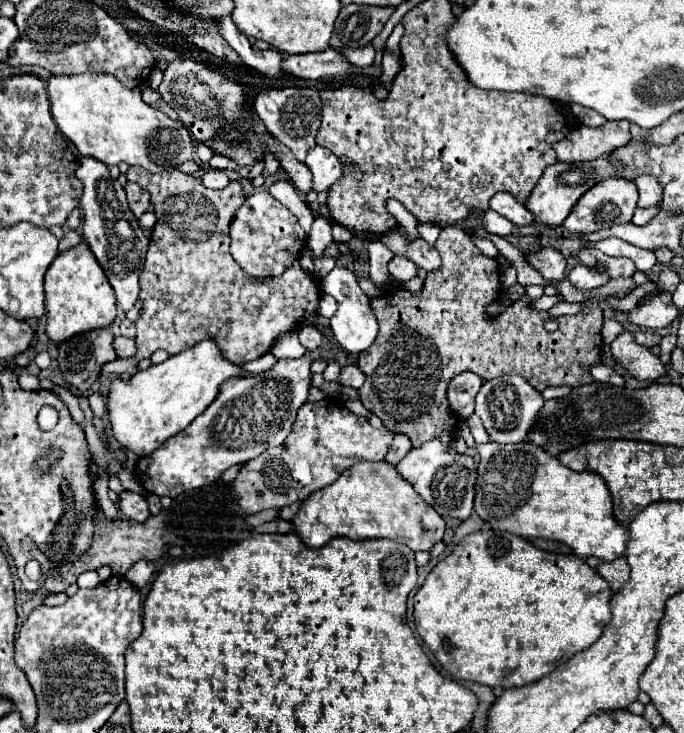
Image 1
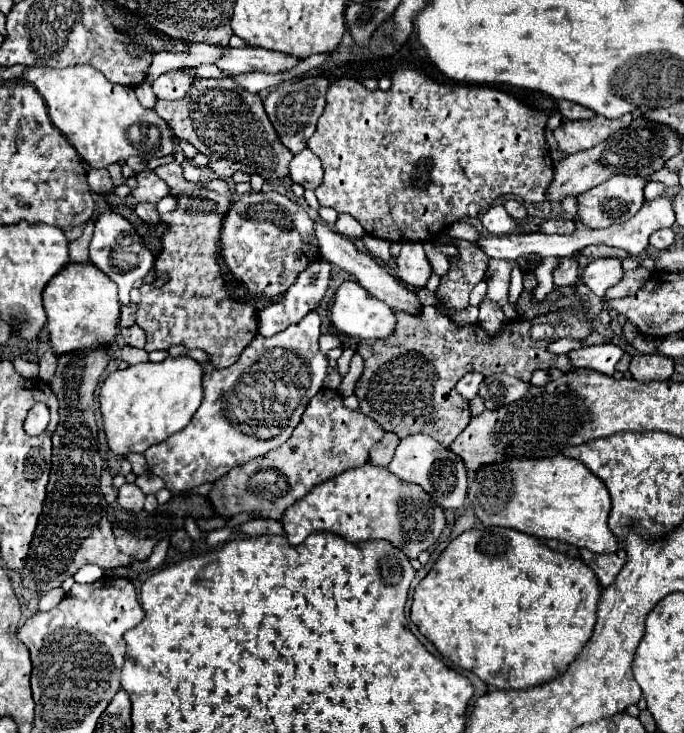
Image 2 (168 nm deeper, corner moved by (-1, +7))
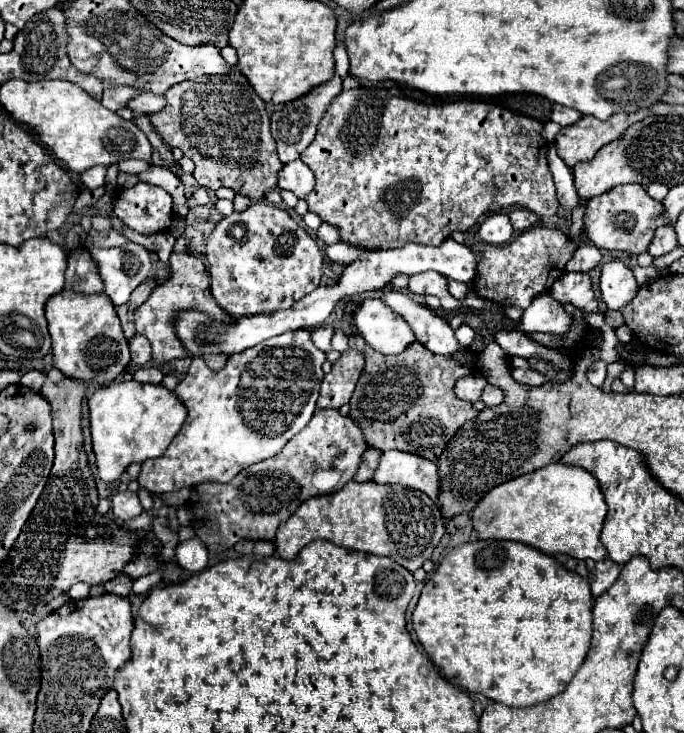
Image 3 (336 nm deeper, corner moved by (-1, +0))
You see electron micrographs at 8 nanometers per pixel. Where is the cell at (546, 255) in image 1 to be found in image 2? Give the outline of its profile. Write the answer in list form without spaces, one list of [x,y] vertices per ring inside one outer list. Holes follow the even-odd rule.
[[[560,257],[558,267],[554,269],[554,285],[574,285],[578,279],[578,263],[574,257]]]

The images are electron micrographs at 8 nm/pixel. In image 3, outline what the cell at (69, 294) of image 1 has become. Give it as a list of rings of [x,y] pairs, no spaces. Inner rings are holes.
[[[62,290],[48,300],[46,318],[52,336],[54,366],[68,378],[106,386],[126,372],[130,364],[128,340],[120,328],[114,304],[106,298],[106,294],[84,296]]]

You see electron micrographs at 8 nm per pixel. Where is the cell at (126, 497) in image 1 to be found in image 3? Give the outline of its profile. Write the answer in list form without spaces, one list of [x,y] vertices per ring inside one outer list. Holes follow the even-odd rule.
[[[118,492],[114,494],[112,498],[112,514],[120,520],[130,520],[130,518],[136,518],[138,514],[142,512],[142,506],[140,506],[140,500],[138,500],[138,494],[136,492]]]

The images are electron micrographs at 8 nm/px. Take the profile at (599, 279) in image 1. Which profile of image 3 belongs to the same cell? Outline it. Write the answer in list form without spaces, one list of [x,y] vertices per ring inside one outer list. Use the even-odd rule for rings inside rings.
[[[612,260],[602,268],[600,290],[606,306],[610,310],[620,310],[628,302],[632,302],[632,298],[638,292],[638,284],[632,270],[624,262]]]

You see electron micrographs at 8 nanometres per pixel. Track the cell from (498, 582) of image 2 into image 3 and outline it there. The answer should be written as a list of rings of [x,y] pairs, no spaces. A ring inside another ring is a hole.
[[[476,540],[476,542],[460,544],[460,546],[452,548],[446,554],[446,558],[436,568],[436,572],[424,584],[420,600],[416,604],[416,610],[412,614],[412,622],[414,622],[416,636],[418,636],[420,644],[424,646],[428,658],[442,670],[442,676],[452,686],[460,686],[466,692],[480,692],[480,694],[484,694],[486,698],[490,698],[494,702],[518,708],[518,706],[538,704],[542,700],[546,702],[548,698],[560,694],[564,690],[564,686],[572,680],[576,670],[582,666],[582,662],[584,662],[584,658],[588,654],[588,648],[590,648],[590,640],[592,640],[592,604],[594,604],[594,598],[590,594],[590,584],[582,576],[566,570],[552,556],[546,556],[540,550],[534,550],[532,546],[524,546],[520,542]]]

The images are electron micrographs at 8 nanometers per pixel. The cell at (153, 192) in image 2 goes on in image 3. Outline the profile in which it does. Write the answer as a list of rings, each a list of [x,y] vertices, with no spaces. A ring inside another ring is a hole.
[[[138,182],[116,192],[114,214],[144,236],[164,232],[172,222],[172,196],[158,186]]]

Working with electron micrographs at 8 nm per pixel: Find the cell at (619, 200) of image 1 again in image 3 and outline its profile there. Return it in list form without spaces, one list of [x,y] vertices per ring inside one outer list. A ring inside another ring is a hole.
[[[620,184],[612,190],[586,200],[586,216],[584,216],[584,232],[592,244],[602,250],[622,250],[630,254],[646,252],[654,232],[658,226],[666,224],[664,206],[652,200],[646,190],[638,184]]]

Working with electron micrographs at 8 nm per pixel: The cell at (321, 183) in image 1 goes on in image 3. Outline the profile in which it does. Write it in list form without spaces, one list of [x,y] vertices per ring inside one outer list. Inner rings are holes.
[[[294,160],[290,164],[284,164],[284,168],[278,172],[278,184],[280,190],[290,190],[298,198],[306,198],[306,194],[314,188],[314,174],[306,164],[300,160]]]

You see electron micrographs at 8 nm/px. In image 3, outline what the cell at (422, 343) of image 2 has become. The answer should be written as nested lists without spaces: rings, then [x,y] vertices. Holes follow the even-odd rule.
[[[414,342],[406,352],[398,356],[384,356],[378,352],[366,354],[366,368],[356,384],[356,390],[350,398],[350,418],[356,422],[358,428],[362,428],[364,440],[368,446],[388,452],[388,450],[402,450],[410,454],[418,454],[426,460],[436,462],[450,438],[456,434],[456,430],[468,422],[470,418],[476,418],[478,414],[470,402],[458,400],[456,394],[452,394],[452,386],[458,378],[470,374],[470,366],[462,366],[454,362],[454,358],[444,358],[438,354],[430,354],[420,342]]]

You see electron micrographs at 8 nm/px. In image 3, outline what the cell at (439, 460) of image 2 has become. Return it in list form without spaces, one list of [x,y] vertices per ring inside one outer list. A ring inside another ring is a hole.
[[[390,450],[380,456],[378,470],[372,482],[376,484],[402,484],[406,488],[420,490],[432,500],[438,498],[438,468],[434,462],[418,458],[416,454],[406,454],[400,450]]]

